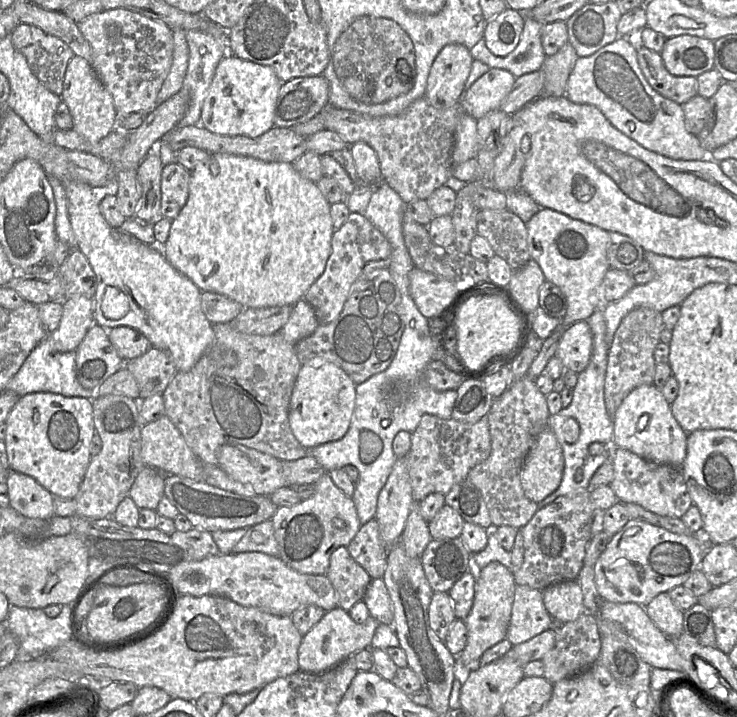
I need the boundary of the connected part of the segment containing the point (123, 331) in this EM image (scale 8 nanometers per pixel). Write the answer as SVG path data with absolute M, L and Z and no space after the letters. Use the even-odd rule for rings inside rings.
M119 326L108 329L107 335L124 362L142 356L152 347L142 333L130 327Z

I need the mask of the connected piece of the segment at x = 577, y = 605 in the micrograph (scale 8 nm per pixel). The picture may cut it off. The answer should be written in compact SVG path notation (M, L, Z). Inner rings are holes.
M577 579L558 582L543 590L543 602L547 612L559 623L574 621L586 612Z

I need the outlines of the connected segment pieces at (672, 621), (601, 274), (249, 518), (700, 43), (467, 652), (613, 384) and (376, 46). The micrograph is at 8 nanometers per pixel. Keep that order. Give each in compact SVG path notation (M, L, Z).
M668 592L658 594L647 606L646 613L658 629L668 637L678 637L683 630L683 613Z
M540 208L526 228L531 259L538 263L545 279L557 285L566 297L567 312L561 327L587 321L602 304L601 285L611 268L607 258L610 232L548 208Z
M165 475L164 496L184 515L198 530L208 532L228 531L250 528L271 520L278 509L268 496L254 495L244 497L235 493L211 486L204 481L194 481L176 475Z
M675 36L666 40L660 54L672 75L697 77L714 68L715 44L697 36Z
M497 561L490 562L487 566L477 571L473 605L464 620L467 628L467 643L456 658L459 670L466 672L479 667L479 659L484 651L506 638L515 587L513 571Z
M647 307L629 312L617 328L609 349L604 388L606 409L613 421L618 407L633 389L653 383L657 364L654 351L664 328L662 313Z
M384 17L356 18L336 41L333 64L345 91L351 98L366 105L381 104L406 94L415 83L413 43L396 22Z

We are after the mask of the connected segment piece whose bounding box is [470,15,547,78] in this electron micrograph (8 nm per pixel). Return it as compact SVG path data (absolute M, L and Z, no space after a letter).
M526 16L520 40L515 49L505 57L491 53L483 39L479 40L470 53L474 60L479 60L490 68L504 69L516 78L541 69L547 57L541 41L543 24Z

